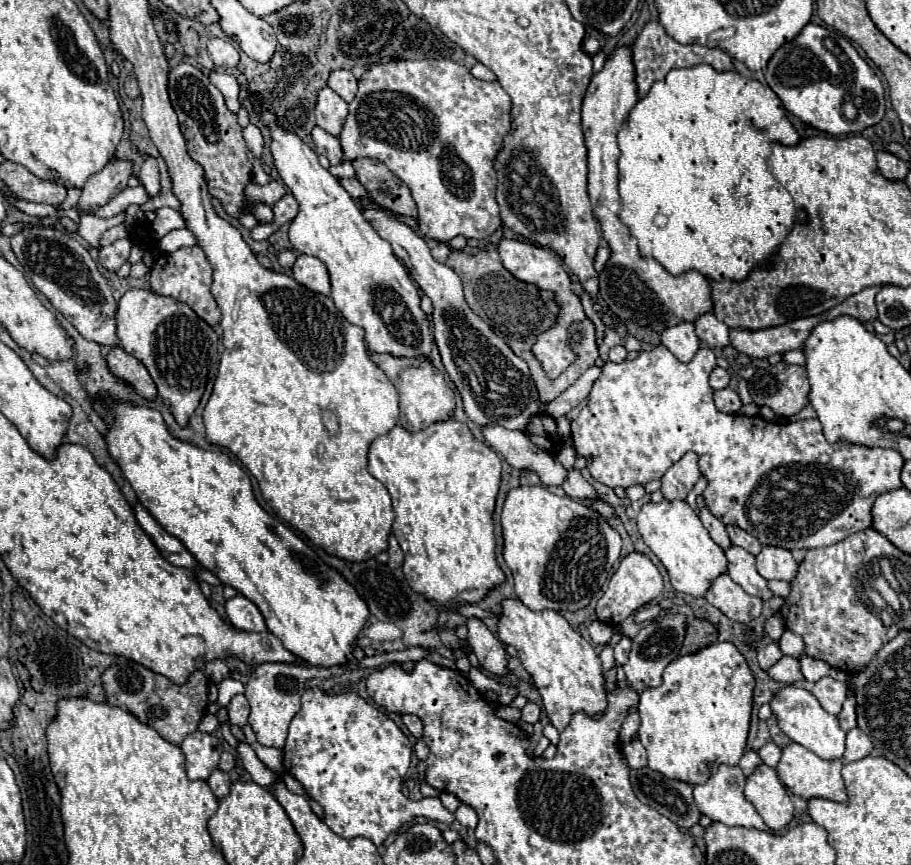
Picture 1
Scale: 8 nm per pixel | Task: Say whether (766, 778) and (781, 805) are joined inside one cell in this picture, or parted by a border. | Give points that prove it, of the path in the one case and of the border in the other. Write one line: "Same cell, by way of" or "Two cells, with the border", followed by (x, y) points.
Same cell, by way of (775, 796)

